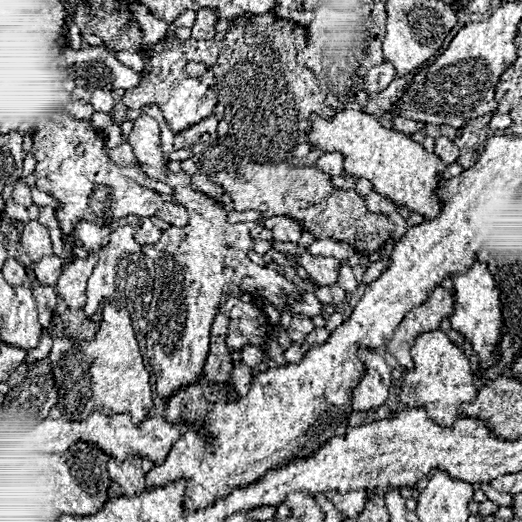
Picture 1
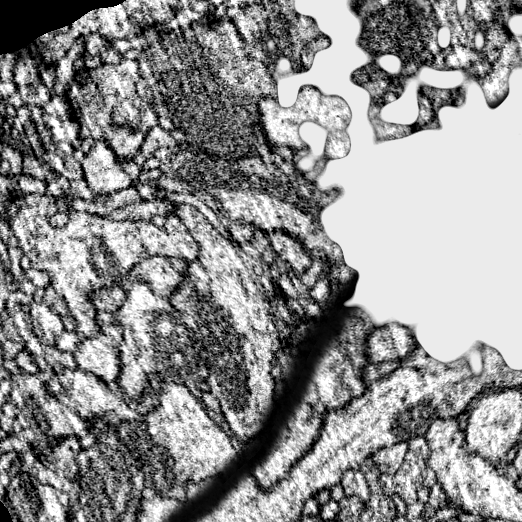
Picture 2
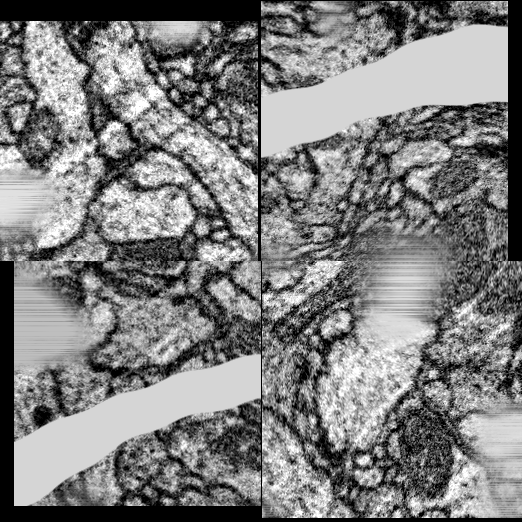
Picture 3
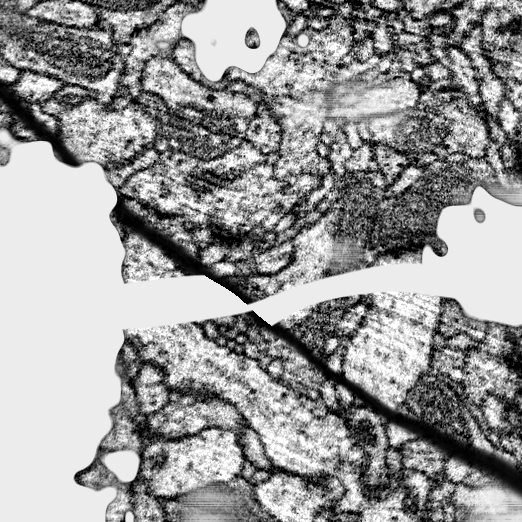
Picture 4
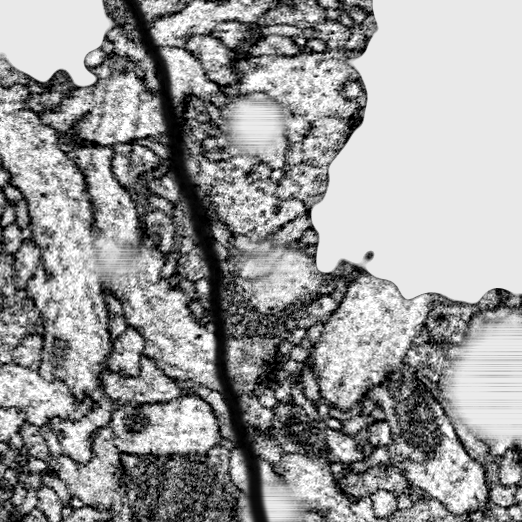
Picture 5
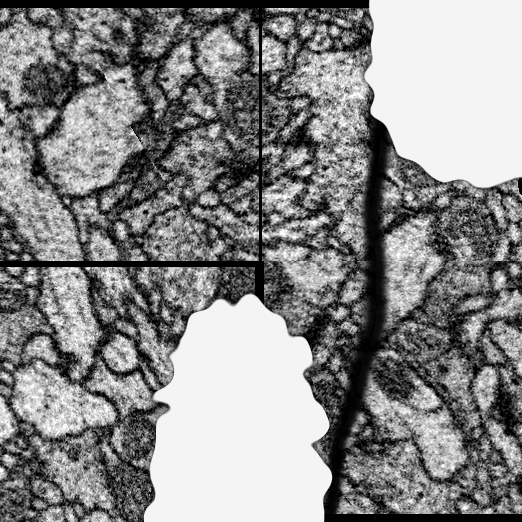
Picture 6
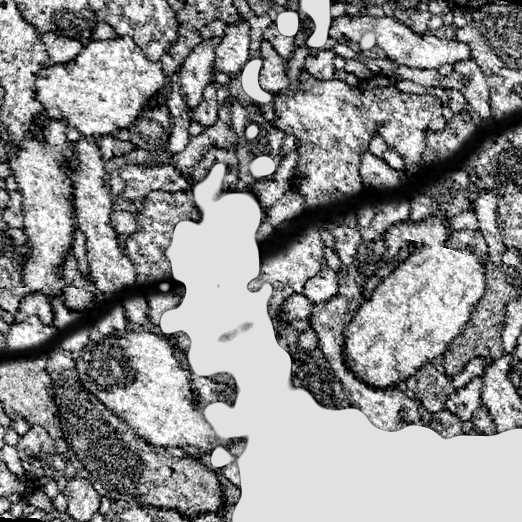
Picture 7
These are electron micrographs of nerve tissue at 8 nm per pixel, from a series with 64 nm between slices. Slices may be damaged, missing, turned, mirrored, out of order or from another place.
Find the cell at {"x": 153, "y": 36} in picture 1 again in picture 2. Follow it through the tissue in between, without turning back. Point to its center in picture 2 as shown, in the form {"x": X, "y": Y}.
{"x": 65, "y": 71}

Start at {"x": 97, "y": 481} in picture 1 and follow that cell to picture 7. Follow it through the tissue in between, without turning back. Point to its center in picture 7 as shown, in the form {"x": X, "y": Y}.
{"x": 52, "y": 0}

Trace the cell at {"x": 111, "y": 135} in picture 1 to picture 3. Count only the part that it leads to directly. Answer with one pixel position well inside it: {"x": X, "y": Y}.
{"x": 391, "y": 147}

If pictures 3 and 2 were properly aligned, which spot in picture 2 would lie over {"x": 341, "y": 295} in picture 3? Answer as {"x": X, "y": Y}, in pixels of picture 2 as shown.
{"x": 270, "y": 177}

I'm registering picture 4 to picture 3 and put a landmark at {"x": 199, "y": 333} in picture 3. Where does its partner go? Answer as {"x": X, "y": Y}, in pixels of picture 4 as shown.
{"x": 151, "y": 129}

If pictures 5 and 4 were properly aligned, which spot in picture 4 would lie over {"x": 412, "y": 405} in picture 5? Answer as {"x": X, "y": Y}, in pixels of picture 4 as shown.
{"x": 439, "y": 406}

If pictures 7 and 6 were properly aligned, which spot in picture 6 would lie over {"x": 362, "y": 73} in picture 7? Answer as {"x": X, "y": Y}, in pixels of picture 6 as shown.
{"x": 352, "y": 37}

